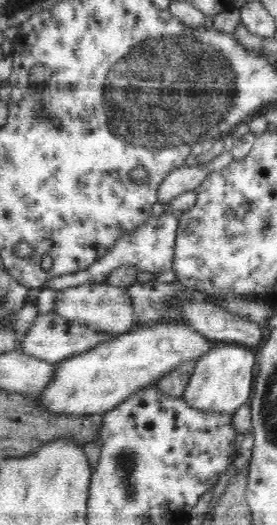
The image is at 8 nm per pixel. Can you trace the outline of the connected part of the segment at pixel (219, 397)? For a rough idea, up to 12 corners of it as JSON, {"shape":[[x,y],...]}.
{"shape":[[217,344],[196,362],[184,401],[233,413],[249,404],[255,350]]}

